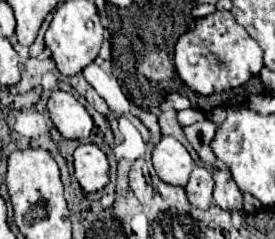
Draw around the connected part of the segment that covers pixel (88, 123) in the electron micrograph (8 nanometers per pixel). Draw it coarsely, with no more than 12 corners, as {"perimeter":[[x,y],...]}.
{"perimeter":[[53,91],[49,117],[65,139],[87,139],[93,119],[65,91]]}

